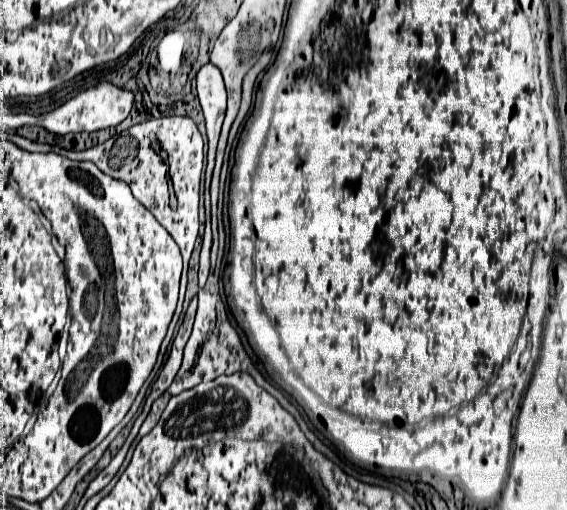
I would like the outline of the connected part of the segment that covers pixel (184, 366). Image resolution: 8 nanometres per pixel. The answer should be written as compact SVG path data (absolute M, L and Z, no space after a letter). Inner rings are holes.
M211 273L209 279L207 279L207 283L205 283L205 287L199 290L197 294L198 306L195 321L190 338L184 348L179 373L177 373L173 385L153 403L147 419L143 421L143 425L139 429L139 437L147 435L157 425L157 421L159 421L159 417L161 417L167 401L173 395L177 395L181 391L187 391L187 389L195 387L197 383L201 383L201 381L211 381L211 379L215 379L215 377L219 377L223 373L231 375L235 371L241 371L241 363L247 359L247 353L245 353L245 349L243 349L243 345L239 341L237 331L229 323L227 306L219 294L218 285L219 279ZM241 351L243 351L243 357L241 357Z

